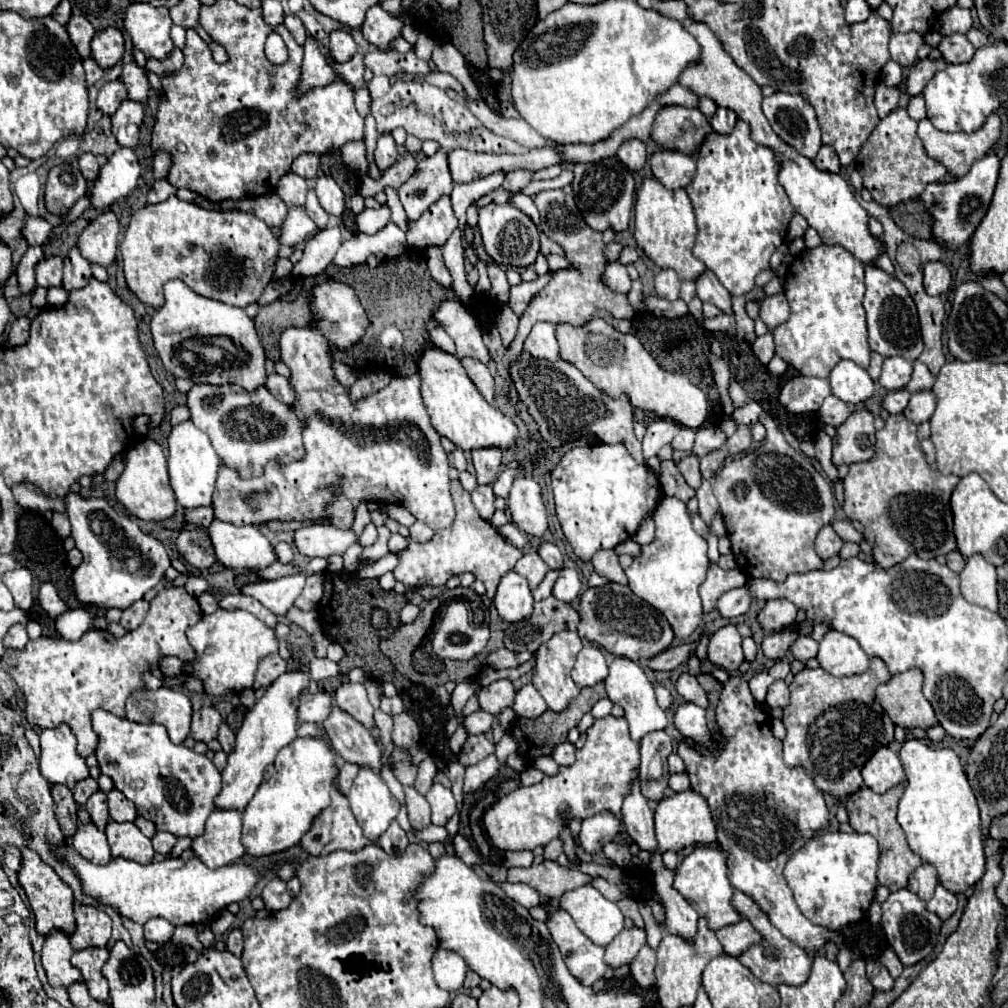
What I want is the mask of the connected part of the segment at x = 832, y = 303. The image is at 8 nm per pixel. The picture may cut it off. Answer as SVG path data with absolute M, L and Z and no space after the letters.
M820 244L818 248L804 250L796 260L788 266L784 280L784 294L790 304L790 318L774 330L776 354L786 360L786 364L794 366L804 376L828 378L832 368L840 360L852 360L862 368L868 368L870 348L866 338L866 318L862 308L864 298L864 266L852 254L848 254L840 246Z

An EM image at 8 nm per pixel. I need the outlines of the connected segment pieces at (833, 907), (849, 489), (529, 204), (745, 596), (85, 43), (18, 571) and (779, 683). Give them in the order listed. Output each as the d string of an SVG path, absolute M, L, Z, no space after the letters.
M826 832L812 838L804 850L798 850L784 868L784 878L794 892L800 912L814 924L838 930L866 916L874 890L878 886L878 842L870 834Z
M904 414L886 418L886 426L876 432L876 446L872 460L850 466L844 478L842 504L846 516L864 526L864 538L872 546L874 562L890 568L910 554L938 558L954 552L950 494L958 484L958 476L946 476L928 466L916 436L916 424Z
M514 194L512 204L514 204L518 210L522 210L526 216L530 216L534 224L540 224L538 210L536 210L536 206L534 206L534 202L532 202L532 198L530 198L530 196L524 196L524 194Z
M742 586L742 588L734 588L722 594L716 608L722 618L738 618L748 610L748 606L750 606L750 594Z
M72 16L70 22L66 24L66 30L68 30L68 36L70 36L72 44L76 46L78 54L82 58L88 58L90 56L90 40L96 34L92 24L84 16Z
M14 568L8 574L2 576L2 582L8 586L8 590L14 596L14 604L20 610L30 610L34 598L32 598L32 574L26 568Z
M776 680L770 688L768 688L768 696L766 696L766 704L770 708L784 708L790 702L790 688L784 680Z

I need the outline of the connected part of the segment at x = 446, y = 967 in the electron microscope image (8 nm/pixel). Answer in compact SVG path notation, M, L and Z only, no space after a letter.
M438 948L436 954L434 954L434 958L432 958L432 968L434 968L436 984L442 990L456 992L458 988L462 988L464 974L468 970L468 966L466 966L466 962L464 962L462 956L458 956L456 952Z

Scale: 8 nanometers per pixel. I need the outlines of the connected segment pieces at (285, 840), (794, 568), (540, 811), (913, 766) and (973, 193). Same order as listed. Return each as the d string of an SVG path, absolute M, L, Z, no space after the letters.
M296 738L280 750L272 778L260 784L242 816L242 846L248 856L270 856L296 846L312 818L328 806L330 788L338 778L340 758L324 740Z
M762 414L760 422L768 430L766 442L758 450L748 452L742 458L730 460L716 474L714 496L718 498L718 504L722 508L724 524L728 528L728 538L732 542L732 552L736 556L738 568L752 578L770 578L776 582L784 582L788 574L822 568L822 560L814 552L814 538L824 526L832 522L836 500L830 482L814 468L808 456L788 446L776 422L768 414Z
M600 718L586 734L584 748L576 750L574 766L562 766L556 776L544 776L540 784L520 786L486 810L484 828L496 848L520 852L546 846L558 836L564 814L584 820L602 810L612 810L620 818L628 782L632 782L634 768L640 764L640 746L630 740L626 718Z
M916 738L906 740L898 756L908 780L898 804L898 822L908 838L908 846L924 862L936 866L944 888L954 894L966 892L982 878L986 864L980 810L966 776L966 768L952 748L932 748Z
M988 154L982 160L976 160L966 176L952 180L952 182L946 182L946 184L938 182L938 184L926 186L922 200L928 206L928 212L932 214L932 218L936 218L936 240L940 244L948 244L952 248L958 248L966 240L970 240L970 236L974 234L976 226L984 218L988 204L992 200L996 180L1000 174L1000 162L1002 160L996 154Z

